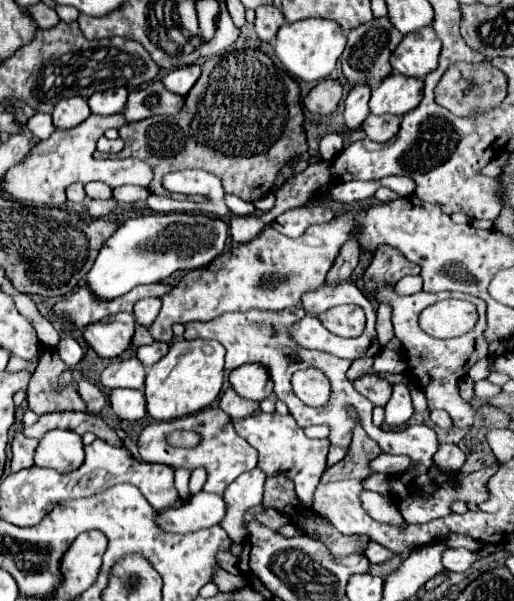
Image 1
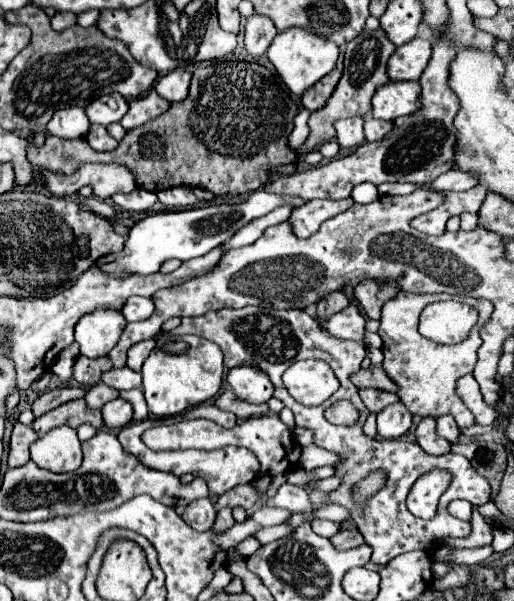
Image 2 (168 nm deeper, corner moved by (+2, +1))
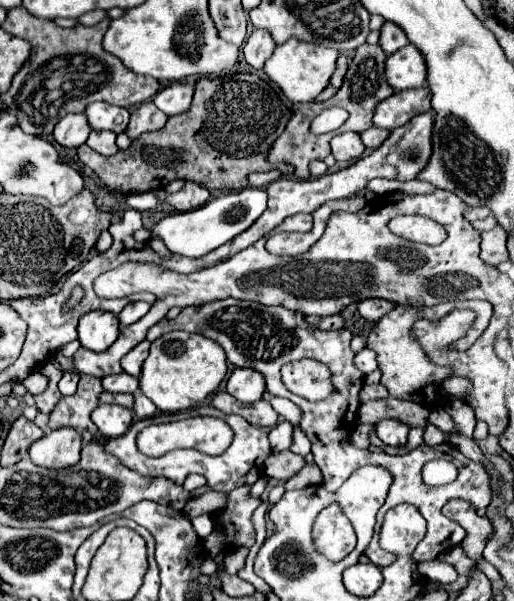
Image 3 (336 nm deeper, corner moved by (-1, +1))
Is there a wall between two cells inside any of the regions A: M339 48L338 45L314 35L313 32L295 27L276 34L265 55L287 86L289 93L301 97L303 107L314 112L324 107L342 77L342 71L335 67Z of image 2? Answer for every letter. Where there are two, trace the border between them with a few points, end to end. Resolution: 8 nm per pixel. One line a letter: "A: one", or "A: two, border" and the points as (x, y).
A: two, border (335, 67), (317, 81), (300, 96)

